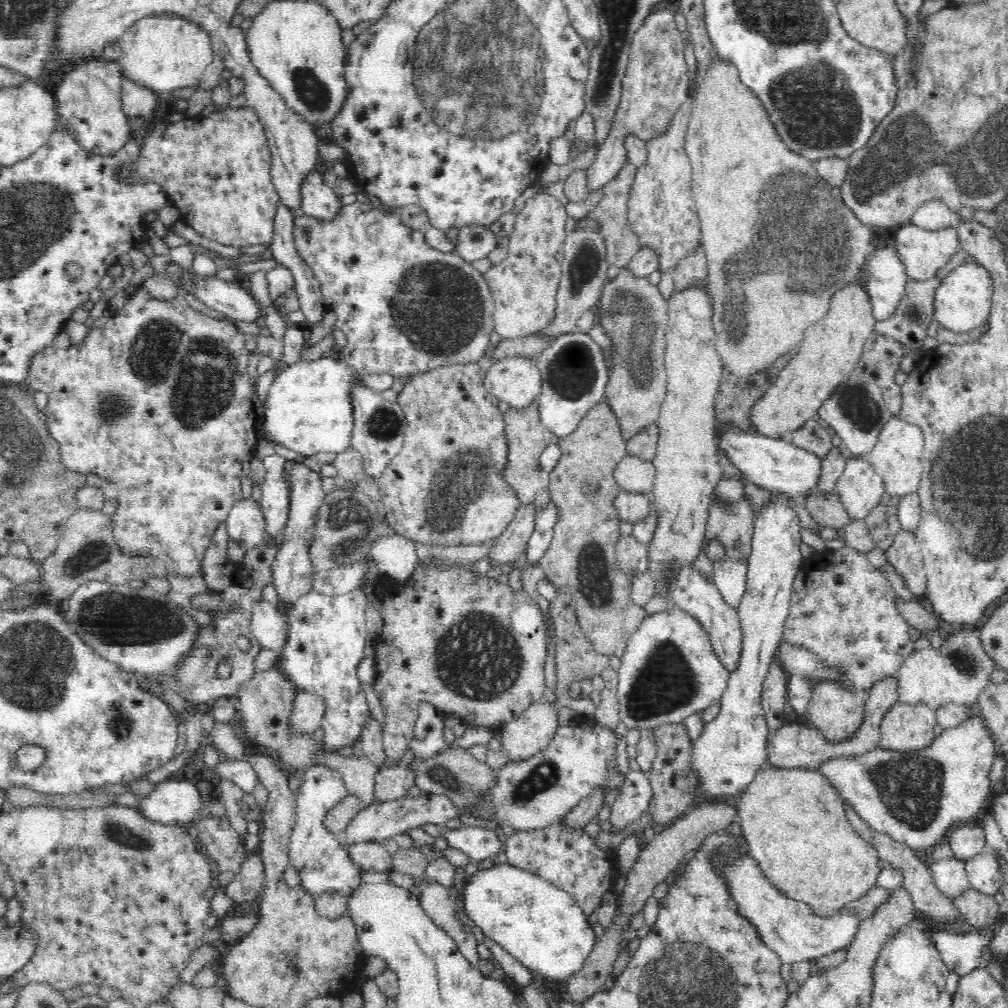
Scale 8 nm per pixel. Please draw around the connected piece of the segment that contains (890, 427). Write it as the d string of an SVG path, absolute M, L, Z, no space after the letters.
M893 414L883 424L882 430L879 430L877 441L865 458L884 480L885 491L900 498L918 488L918 482L922 478L922 460L920 460L922 456L920 455L924 450L925 436L923 430L917 424Z

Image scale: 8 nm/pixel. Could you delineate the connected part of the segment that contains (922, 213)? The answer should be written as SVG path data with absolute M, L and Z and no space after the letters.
M932 199L911 214L910 224L916 225L922 230L935 231L955 227L956 219L945 203L938 202L938 199Z

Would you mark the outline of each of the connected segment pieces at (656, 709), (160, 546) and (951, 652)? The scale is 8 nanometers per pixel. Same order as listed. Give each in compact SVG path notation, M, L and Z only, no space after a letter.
M670 605L666 610L646 617L633 634L621 656L617 671L619 718L628 728L651 729L664 723L682 723L690 715L700 714L717 702L728 686L730 669L716 654L703 626L681 609Z
M142 288L136 290L126 304L100 321L96 321L84 336L80 344L71 344L66 349L57 349L54 346L45 348L36 354L34 364L30 368L28 382L33 392L42 391L48 396L48 402L43 409L47 418L48 430L59 442L60 457L63 465L70 469L74 477L95 474L98 477L115 483L120 491L117 497L118 508L109 516L112 524L112 539L120 548L124 558L152 558L164 562L167 572L172 572L178 577L188 578L202 566L202 558L206 547L212 540L220 522L225 522L226 515L234 504L242 499L242 478L247 475L244 468L255 454L259 438L257 429L260 421L260 412L257 402L250 394L248 379L248 352L244 345L245 335L240 333L228 321L218 320L207 316L200 310L195 310L182 297L176 300L159 300Z
M959 626L956 630L946 632L941 630L942 642L938 646L914 649L896 671L898 676L899 700L902 702L921 702L932 708L943 705L944 702L972 704L984 692L992 680L992 674L998 670L998 659L986 649L980 629Z

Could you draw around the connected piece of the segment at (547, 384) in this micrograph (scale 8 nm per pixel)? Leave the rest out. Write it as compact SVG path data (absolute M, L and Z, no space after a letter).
M570 333L540 349L532 358L540 369L543 388L538 403L544 426L558 437L570 434L582 420L583 414L603 401L607 367L602 348L588 333Z

